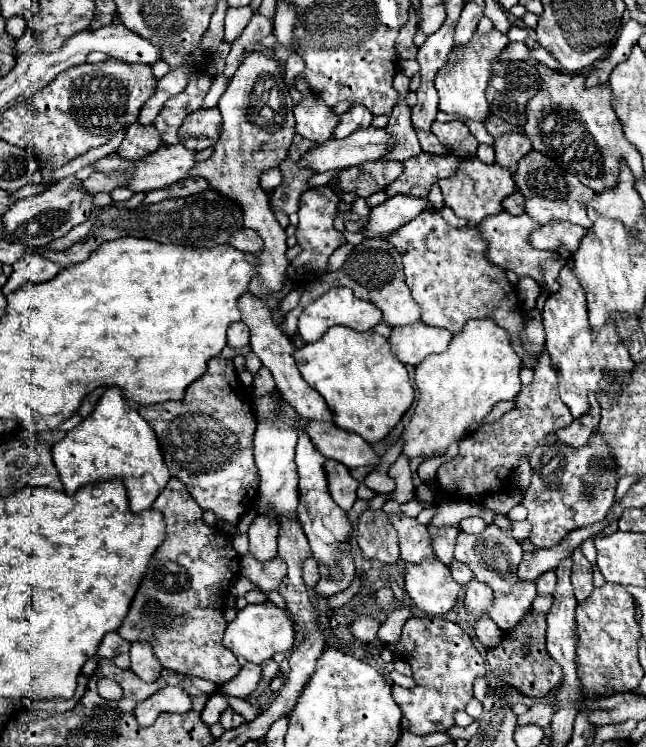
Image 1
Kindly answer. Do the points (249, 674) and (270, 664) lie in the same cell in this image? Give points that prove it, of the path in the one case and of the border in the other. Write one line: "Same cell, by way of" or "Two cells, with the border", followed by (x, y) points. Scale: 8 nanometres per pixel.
Two cells, with the border (257, 691), (258, 685), (263, 681), (261, 665)

